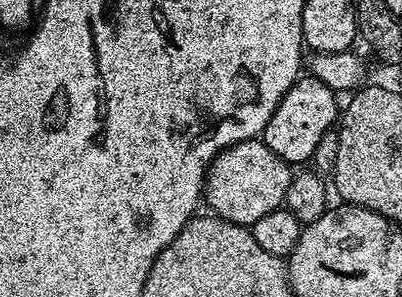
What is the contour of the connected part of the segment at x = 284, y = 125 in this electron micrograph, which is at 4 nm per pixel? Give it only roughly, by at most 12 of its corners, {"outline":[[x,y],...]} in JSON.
{"outline":[[293,83],[262,140],[293,167],[311,162],[338,121],[338,93]]}

